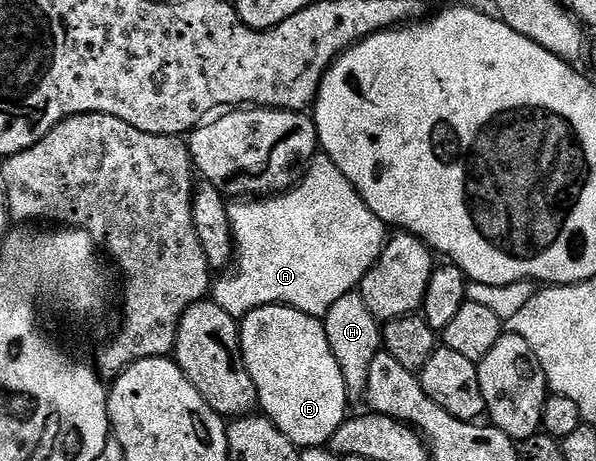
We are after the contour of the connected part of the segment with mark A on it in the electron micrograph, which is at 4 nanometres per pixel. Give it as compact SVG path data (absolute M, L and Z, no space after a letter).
M326 155L312 157L305 172L290 189L278 195L268 195L262 199L236 200L234 203L228 204L227 215L231 224L231 238L235 240L235 252L233 264L220 276L224 277L220 281L218 278L214 282L213 300L219 304L221 311L229 311L229 315L236 319L242 319L253 310L266 305L292 305L297 311L305 311L305 315L310 317L320 319L326 317L329 307L333 307L333 303L337 303L337 299L341 299L341 295L349 295L362 286L363 276L377 263L389 236L388 226L384 225L381 219L377 219L377 215L373 215L373 211L369 211L369 207L365 207L365 203L361 199L361 195L357 195L353 183L349 183L349 179L345 179L345 175L341 175L337 163L333 163Z

